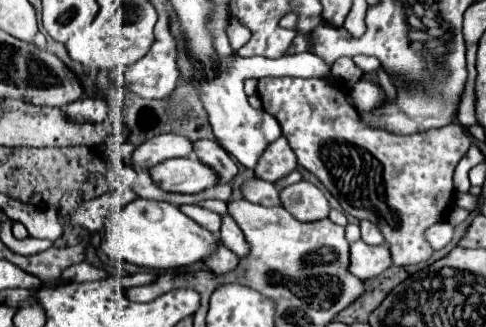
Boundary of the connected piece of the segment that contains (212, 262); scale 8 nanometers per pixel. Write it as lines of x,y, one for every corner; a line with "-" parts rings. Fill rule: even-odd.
218,240
218,250
214,250
210,258
206,258
206,266
214,272
228,272
236,268
236,264
238,264
238,256
232,250
224,250
220,240

